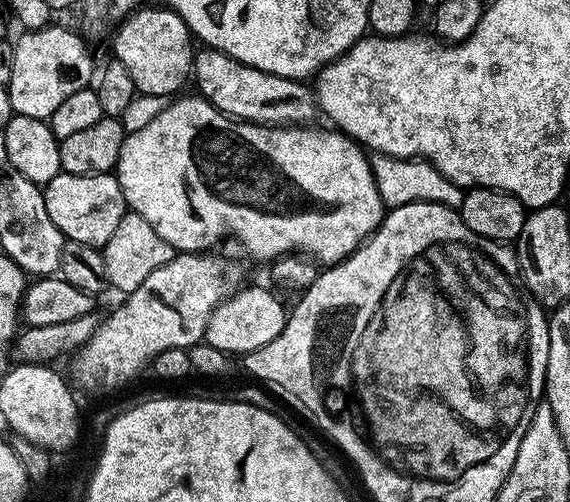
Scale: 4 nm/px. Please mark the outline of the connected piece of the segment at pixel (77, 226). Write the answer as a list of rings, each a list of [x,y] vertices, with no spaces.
[[[60,171],[54,180],[44,185],[45,205],[49,215],[49,224],[61,232],[66,241],[74,240],[77,246],[103,246],[115,234],[121,219],[127,215],[125,194],[121,190],[121,184],[116,175],[108,172],[95,172],[82,174],[79,172]]]

